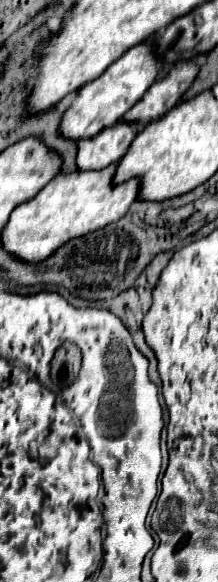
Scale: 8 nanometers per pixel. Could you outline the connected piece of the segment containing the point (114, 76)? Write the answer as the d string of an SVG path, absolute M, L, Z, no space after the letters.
M144 42L134 46L132 50L128 50L128 54L118 58L108 70L104 70L102 76L98 76L96 80L88 82L78 90L76 100L70 104L70 108L64 112L60 120L58 134L66 140L78 142L84 138L92 138L104 128L120 122L120 116L124 116L142 98L148 86L154 84L156 74L160 70L162 70L162 64L152 56L152 44Z

